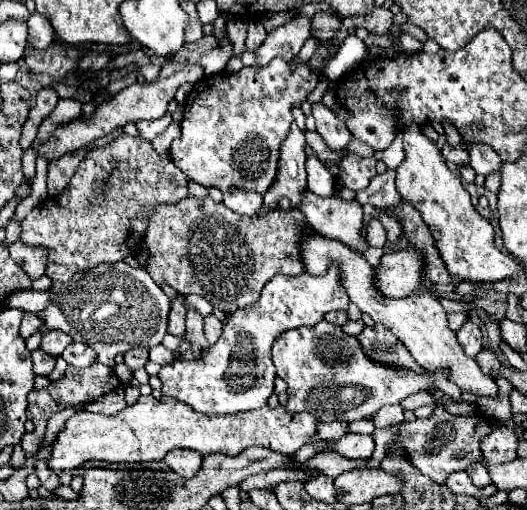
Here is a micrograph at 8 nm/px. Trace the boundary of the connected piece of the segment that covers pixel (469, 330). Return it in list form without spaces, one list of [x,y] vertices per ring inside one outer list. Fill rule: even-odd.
[[[468,319],[462,325],[462,329],[456,333],[456,337],[458,337],[458,343],[462,345],[462,349],[468,357],[474,359],[482,351],[482,333],[480,333],[480,327],[474,321]]]

